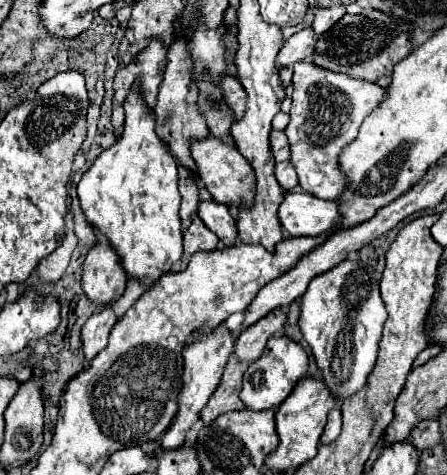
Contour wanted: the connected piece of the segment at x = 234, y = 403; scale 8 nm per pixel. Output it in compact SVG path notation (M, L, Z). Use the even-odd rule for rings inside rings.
M232 353L226 363L218 389L214 391L214 395L210 397L206 407L200 411L200 419L204 421L204 425L210 425L218 415L226 413L226 411L244 407L244 403L240 401L240 389L242 389L242 375L246 369L248 369L248 363L238 361L236 353Z

